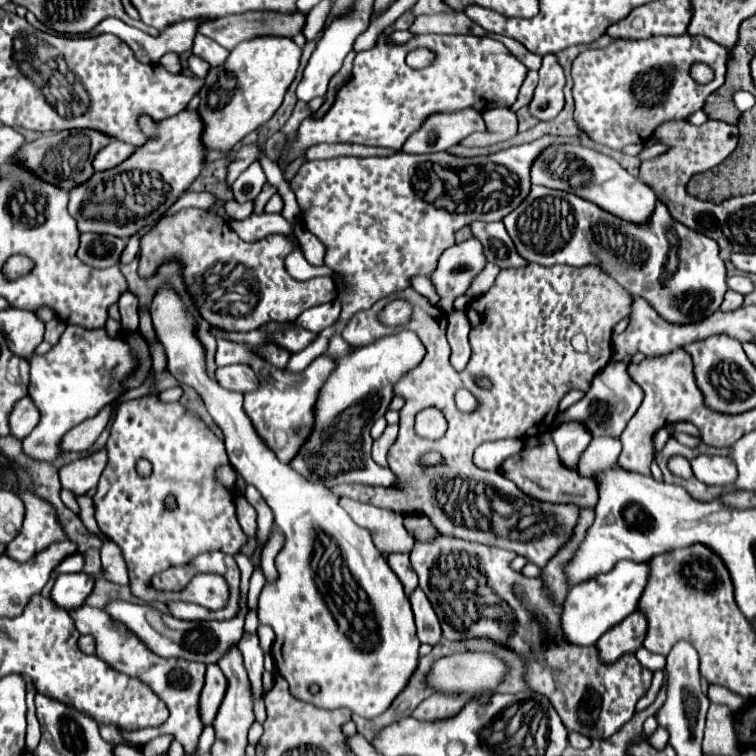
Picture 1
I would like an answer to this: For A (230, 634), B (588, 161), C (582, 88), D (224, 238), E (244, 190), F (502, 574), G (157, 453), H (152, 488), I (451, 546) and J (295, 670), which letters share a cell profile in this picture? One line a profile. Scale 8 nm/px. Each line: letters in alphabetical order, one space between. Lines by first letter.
A
B
C
D
E
F I
G H
J

